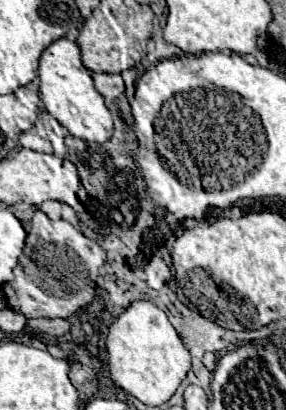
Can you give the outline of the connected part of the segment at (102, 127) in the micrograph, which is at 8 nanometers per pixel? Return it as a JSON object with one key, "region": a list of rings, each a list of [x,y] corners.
{"region":[[[60,38],[40,56],[40,94],[46,110],[76,138],[88,142],[106,142],[112,136],[112,116],[104,106],[102,94],[94,88],[90,70],[80,60],[80,48],[74,40]]]}

